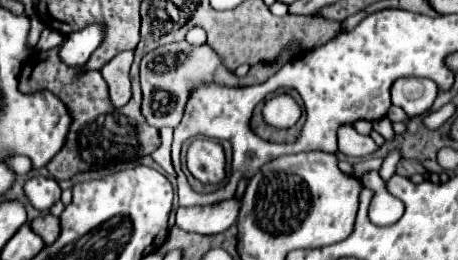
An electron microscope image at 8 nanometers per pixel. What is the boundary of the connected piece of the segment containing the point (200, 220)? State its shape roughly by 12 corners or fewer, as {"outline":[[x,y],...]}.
{"outline":[[239,199],[179,207],[177,227],[189,233],[227,231]]}

